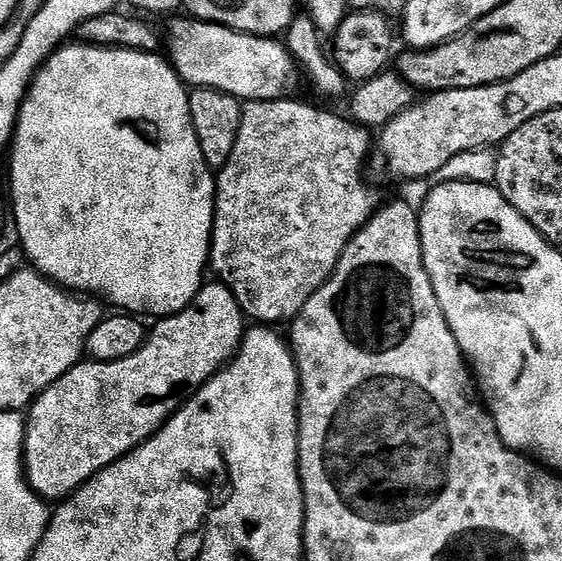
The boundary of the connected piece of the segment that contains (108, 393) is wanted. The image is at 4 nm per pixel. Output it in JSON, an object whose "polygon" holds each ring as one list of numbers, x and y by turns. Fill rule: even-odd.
{"polygon":[[212,280,201,286,192,304,181,314,159,319,153,325,156,327,153,330,151,327,145,337,144,346,129,358,113,362,81,361,80,365,66,372,66,376,59,378,53,386,47,386,27,411,24,427,24,473,32,491,45,500,69,498,97,472,114,464,135,446,140,446,153,434,157,434,165,422,184,405,186,395,193,389,192,378,184,374,184,370,196,370,197,383,209,382,235,358,246,333,244,322,246,315,236,303,230,288,219,280]]}

